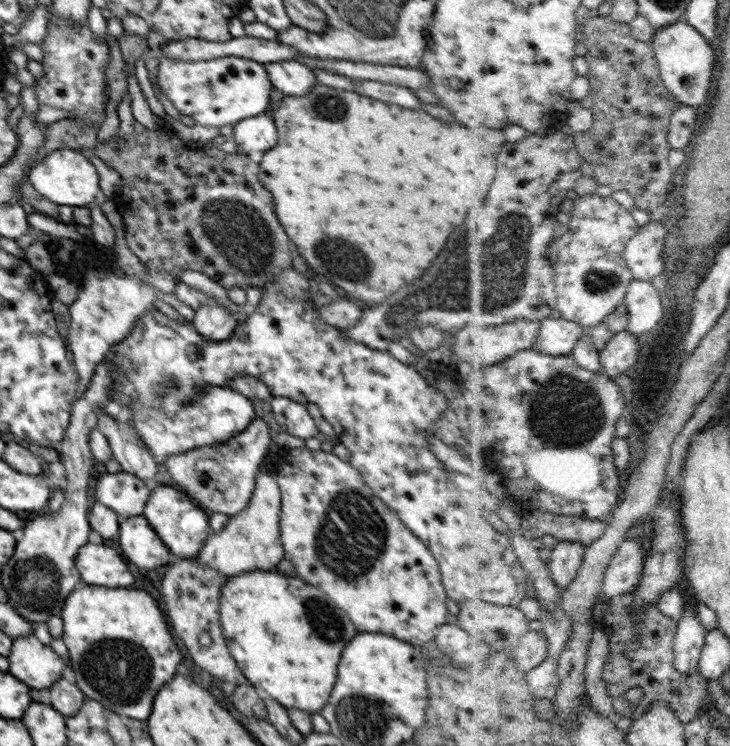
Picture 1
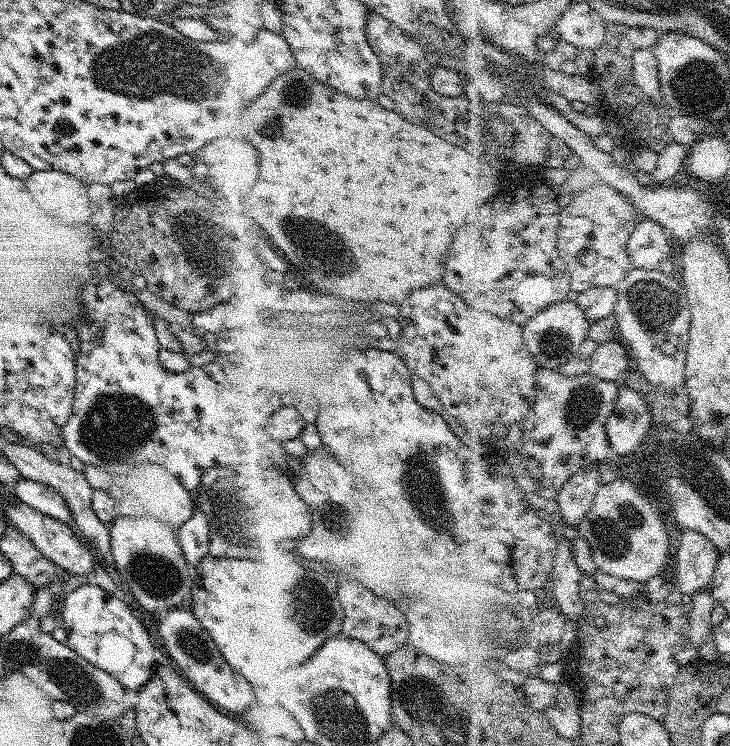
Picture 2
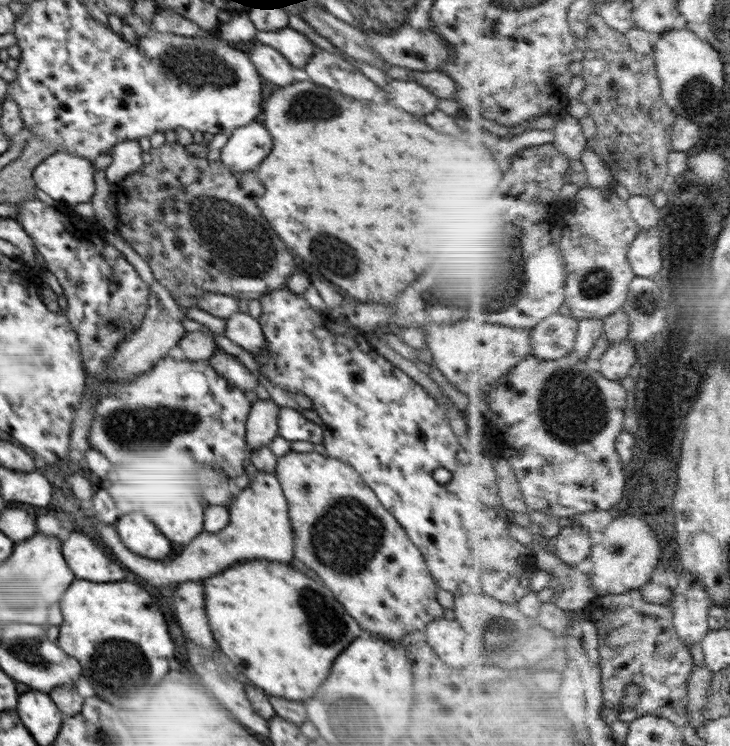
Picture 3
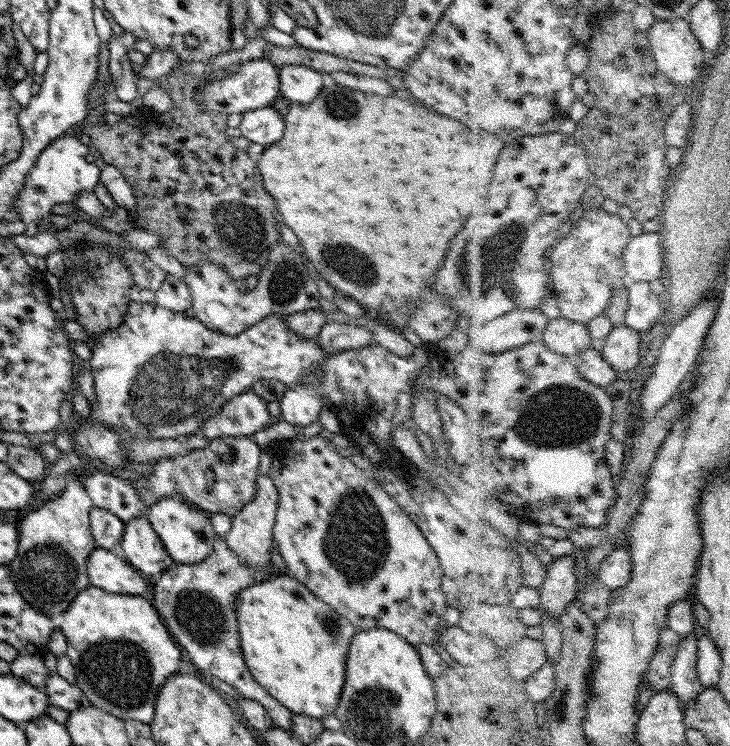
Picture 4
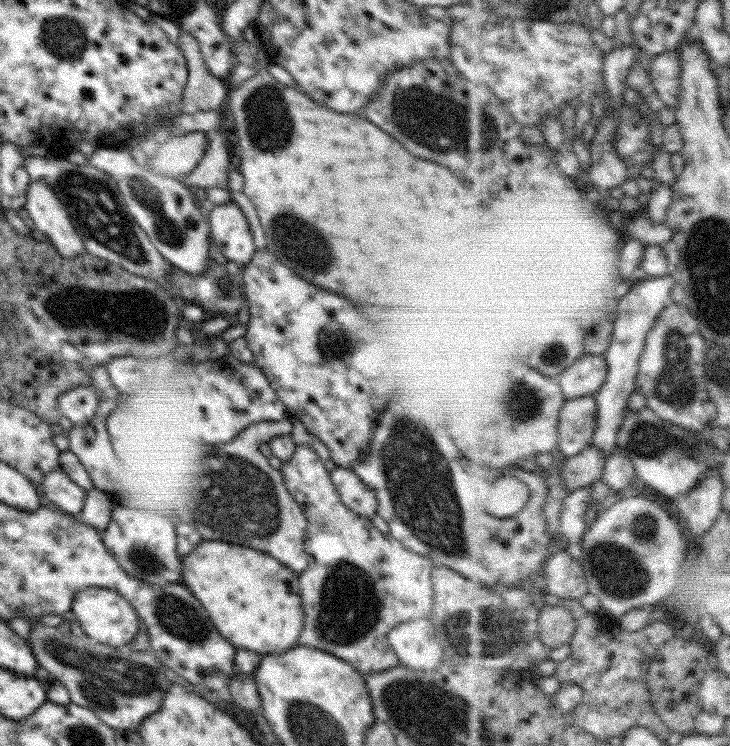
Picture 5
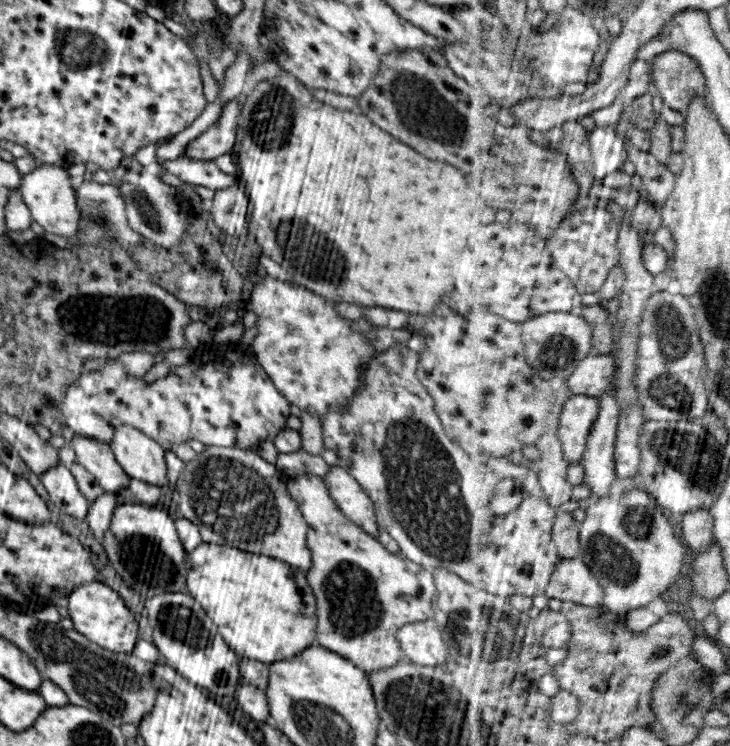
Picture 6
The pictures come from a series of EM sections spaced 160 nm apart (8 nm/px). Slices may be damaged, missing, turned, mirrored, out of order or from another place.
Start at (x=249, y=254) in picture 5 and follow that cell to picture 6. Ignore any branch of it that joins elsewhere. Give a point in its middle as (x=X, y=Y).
(x=230, y=208)

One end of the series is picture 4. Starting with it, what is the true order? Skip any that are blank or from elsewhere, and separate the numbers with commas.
4, 1, 3, 2, 6, 5

